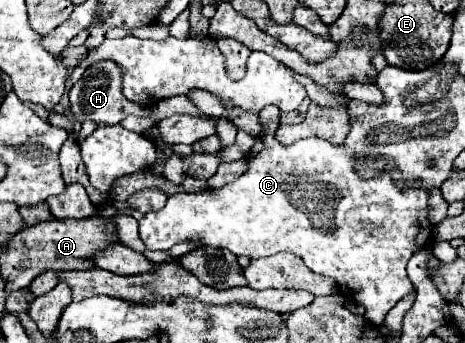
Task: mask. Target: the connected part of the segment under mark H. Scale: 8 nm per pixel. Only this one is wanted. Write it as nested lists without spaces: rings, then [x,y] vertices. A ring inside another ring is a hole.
[[[98,62],[94,66],[90,66],[82,80],[78,84],[72,86],[70,90],[70,110],[76,118],[76,122],[86,122],[92,120],[98,126],[116,126],[120,124],[120,120],[124,120],[126,116],[152,116],[152,110],[148,106],[142,104],[134,104],[130,100],[126,100],[122,96],[122,72],[116,64],[112,62]]]

